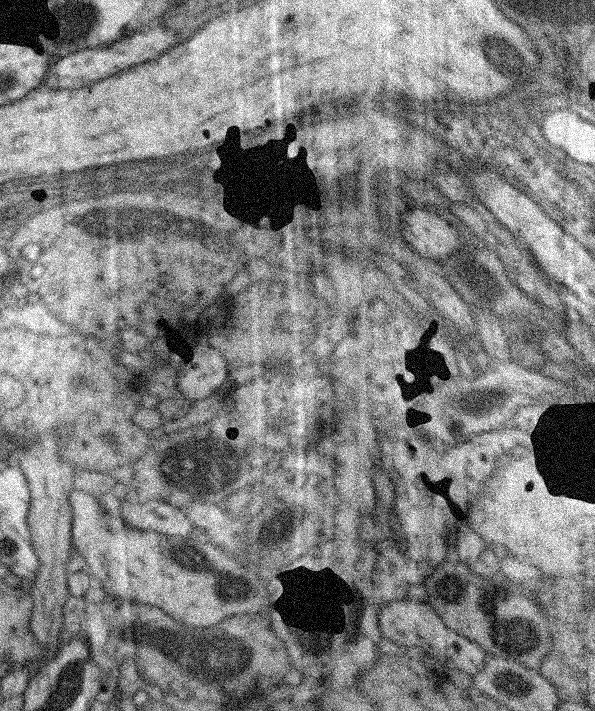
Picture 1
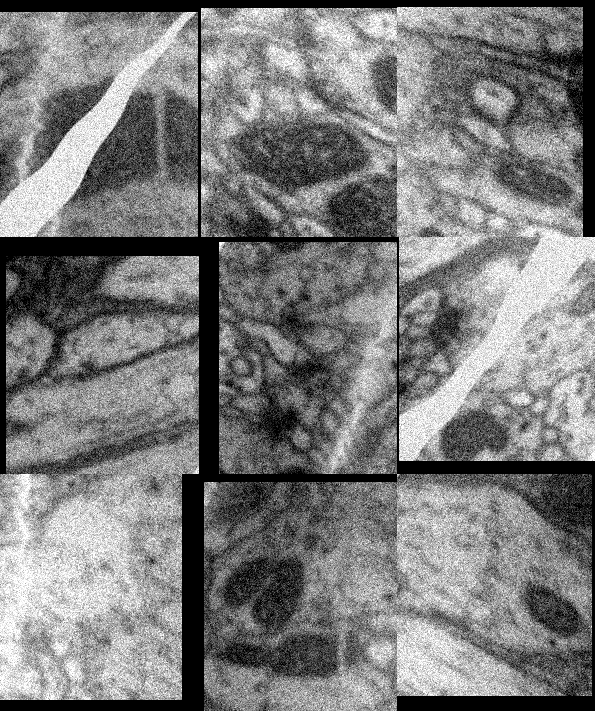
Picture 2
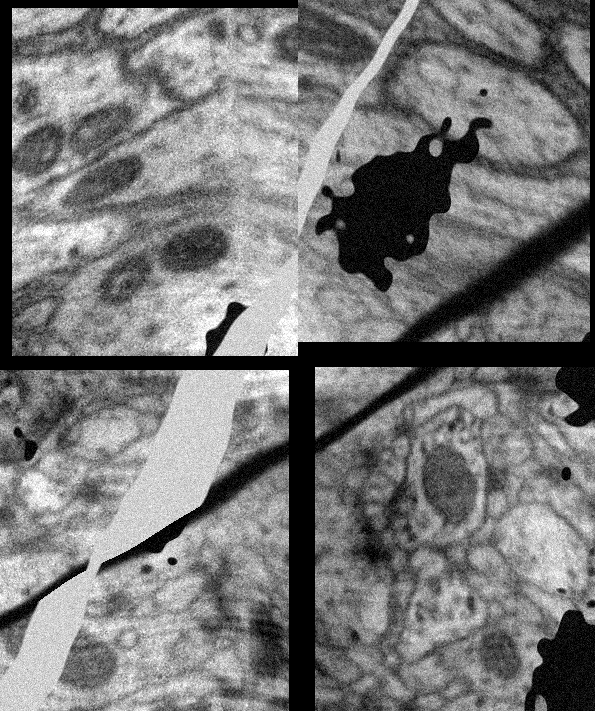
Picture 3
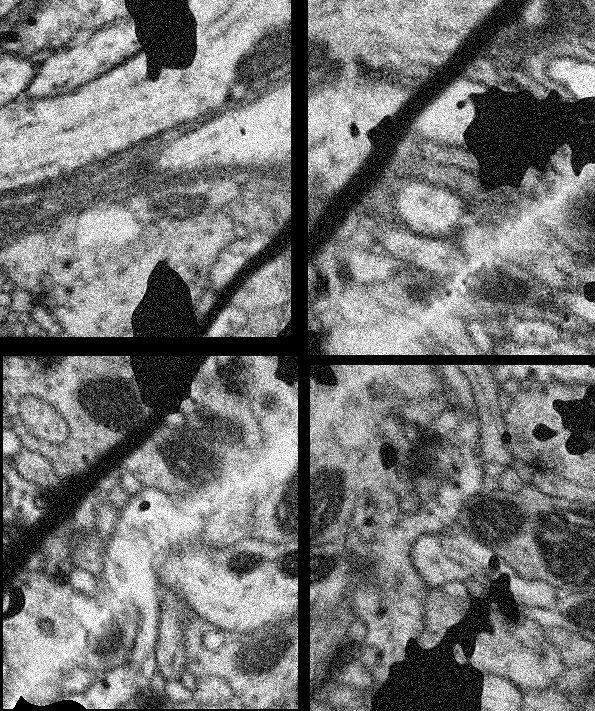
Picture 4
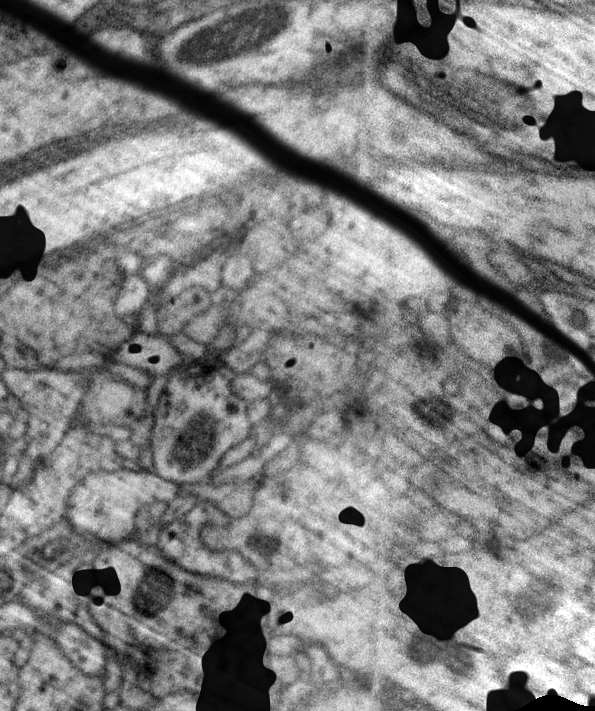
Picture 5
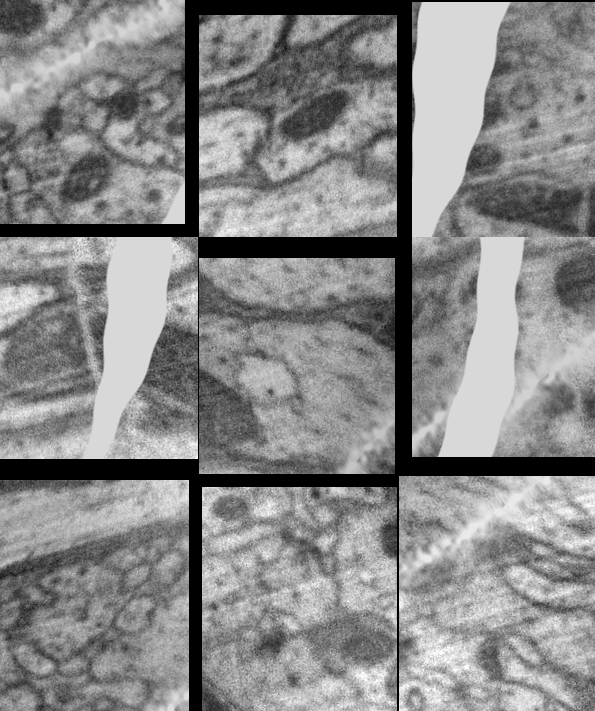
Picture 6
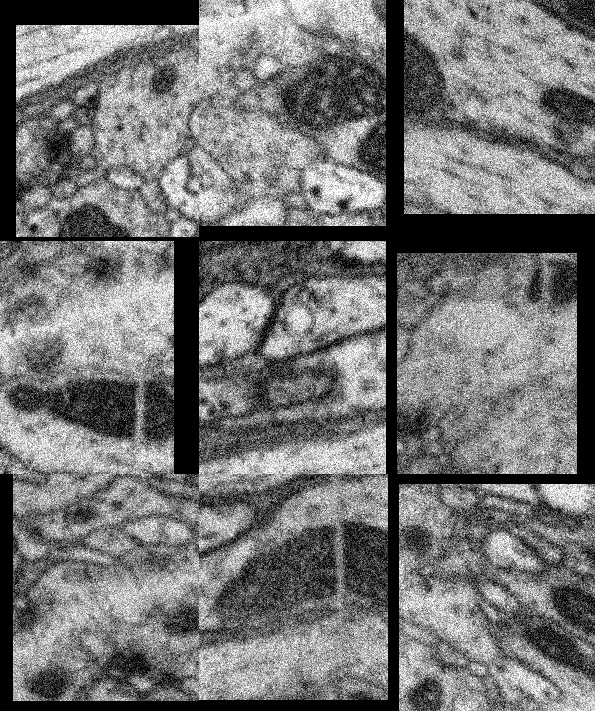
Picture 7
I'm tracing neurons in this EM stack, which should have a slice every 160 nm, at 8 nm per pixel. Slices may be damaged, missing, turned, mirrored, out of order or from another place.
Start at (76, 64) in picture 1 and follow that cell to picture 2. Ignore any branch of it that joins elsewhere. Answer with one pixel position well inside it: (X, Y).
(115, 339)

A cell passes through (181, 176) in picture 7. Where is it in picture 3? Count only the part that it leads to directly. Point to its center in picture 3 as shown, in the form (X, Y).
(446, 483)

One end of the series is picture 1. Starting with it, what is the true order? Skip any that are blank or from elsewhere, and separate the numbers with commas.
1, 4, 2, 7, 6, 5, 3

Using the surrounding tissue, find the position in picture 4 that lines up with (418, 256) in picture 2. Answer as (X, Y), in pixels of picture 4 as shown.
(9, 220)

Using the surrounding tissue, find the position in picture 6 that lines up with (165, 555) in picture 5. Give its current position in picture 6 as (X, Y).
(97, 146)

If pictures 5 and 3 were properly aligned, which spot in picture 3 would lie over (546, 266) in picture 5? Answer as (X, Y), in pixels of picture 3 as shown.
(35, 297)

